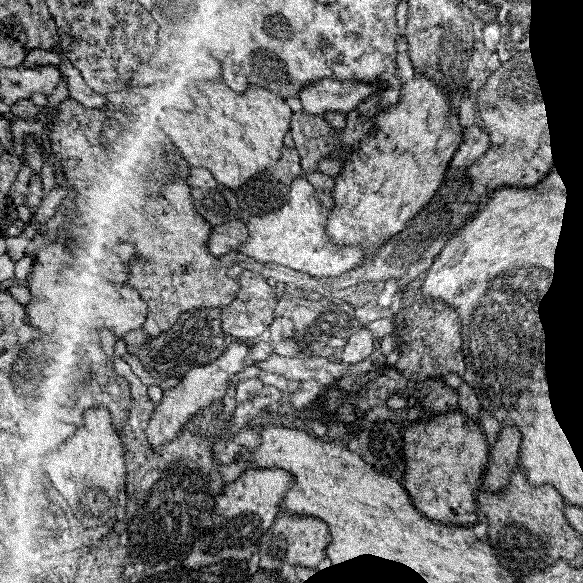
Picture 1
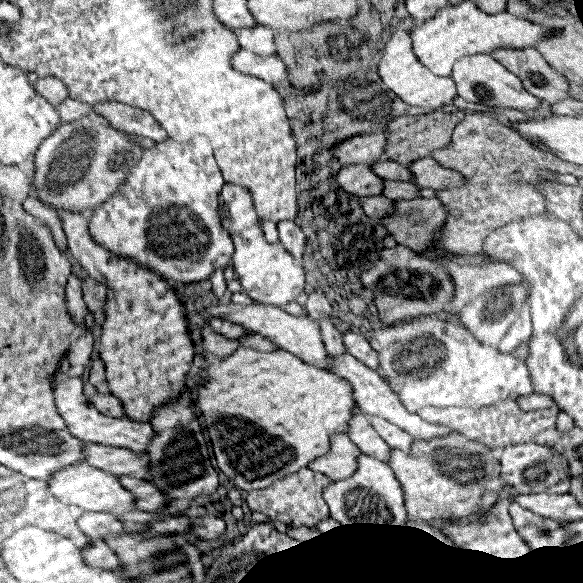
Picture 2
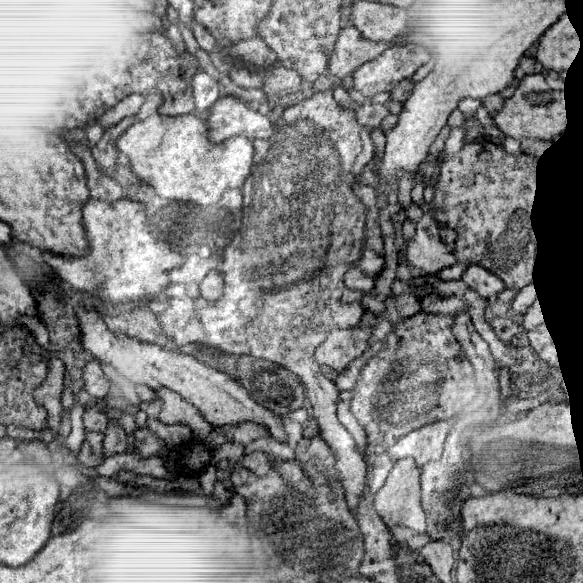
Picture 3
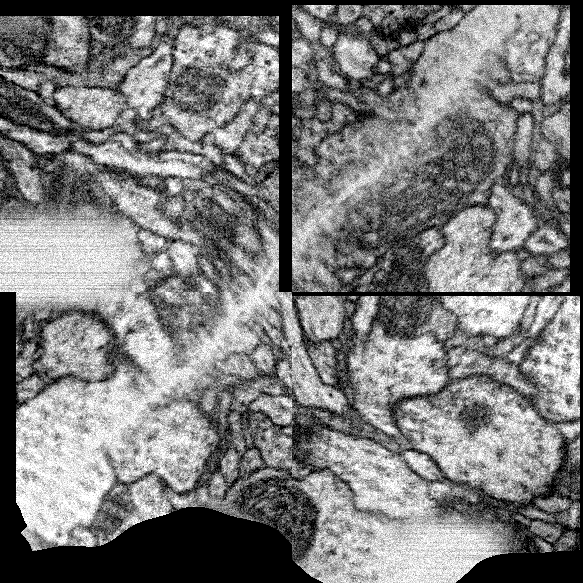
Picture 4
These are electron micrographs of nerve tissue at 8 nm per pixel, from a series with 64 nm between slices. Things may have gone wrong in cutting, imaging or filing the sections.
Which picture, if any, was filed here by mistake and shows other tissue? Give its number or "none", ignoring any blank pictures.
2

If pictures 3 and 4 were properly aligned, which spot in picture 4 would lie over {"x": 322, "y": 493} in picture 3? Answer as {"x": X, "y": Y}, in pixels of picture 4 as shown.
{"x": 115, "y": 180}

